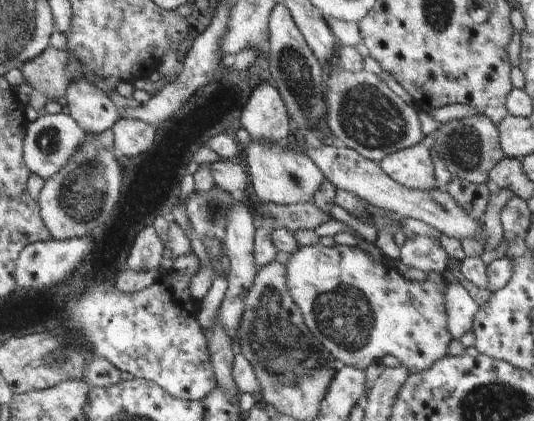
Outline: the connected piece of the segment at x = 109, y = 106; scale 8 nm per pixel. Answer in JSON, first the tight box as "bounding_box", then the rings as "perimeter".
{"bounding_box":[64,75,119,135],"perimeter":[[[83,75],[68,83],[64,98],[71,117],[85,133],[101,135],[119,119],[119,113],[109,95]]]}

